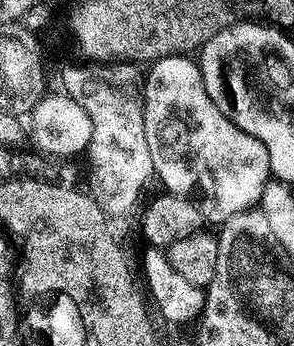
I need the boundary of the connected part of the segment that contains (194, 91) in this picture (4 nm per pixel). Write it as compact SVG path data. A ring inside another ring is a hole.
M170 55L164 59L156 59L154 63L150 64L141 79L141 98L145 117L145 138L149 140L149 157L153 157L153 172L157 179L167 186L164 187L166 194L185 197L191 203L195 203L197 209L203 214L204 220L208 224L214 223L211 225L220 225L234 214L254 208L262 200L262 190L265 189L267 181L272 178L269 155L265 153L265 145L261 145L261 141L249 137L249 133L237 129L237 125L233 125L233 121L229 121L229 117L225 117L225 113L221 113L221 109L217 109L217 105L213 105L213 97L209 97L209 93L205 93L205 81L199 72L198 62L191 55Z

